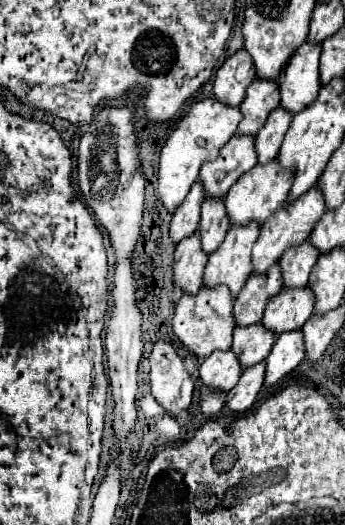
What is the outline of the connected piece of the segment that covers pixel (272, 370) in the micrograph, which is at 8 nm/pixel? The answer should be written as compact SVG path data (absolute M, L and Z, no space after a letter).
M301 329L281 333L267 357L265 383L275 385L281 377L291 373L305 357L305 341Z

